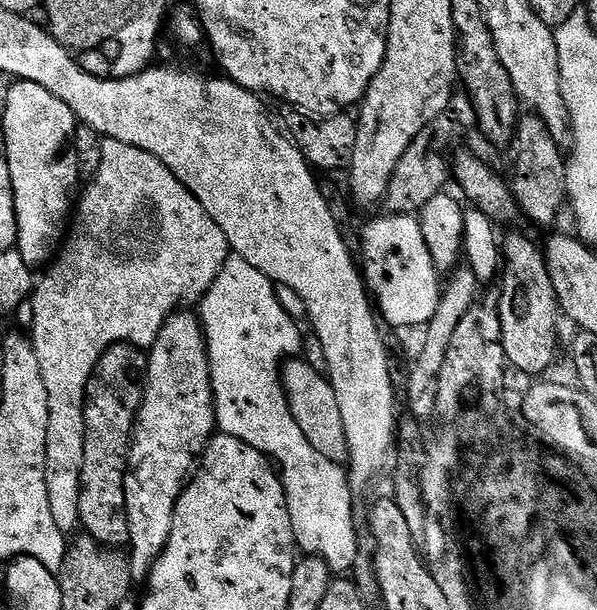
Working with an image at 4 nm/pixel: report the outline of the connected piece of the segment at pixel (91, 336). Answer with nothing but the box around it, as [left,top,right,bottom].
[31,139,231,534]

